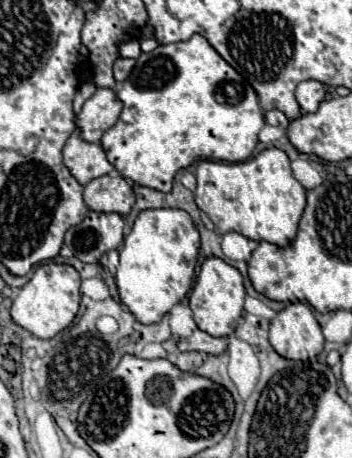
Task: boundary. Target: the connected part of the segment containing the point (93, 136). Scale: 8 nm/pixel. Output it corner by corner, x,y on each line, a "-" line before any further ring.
97,89
83,105
81,113
75,115
75,125
83,141
99,143
101,135
115,125
121,113
121,103
113,89

